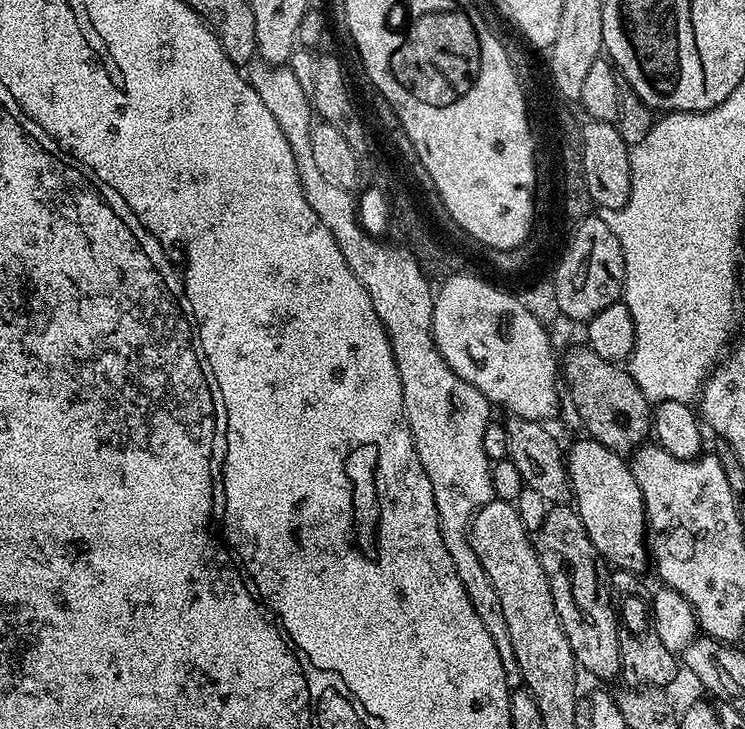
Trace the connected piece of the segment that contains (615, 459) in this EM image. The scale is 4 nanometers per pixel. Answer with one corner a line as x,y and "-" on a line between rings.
583,439
574,441
572,449
566,452
570,492
574,497
576,512
582,518
582,526
586,526
586,534
590,542
594,542
600,557
613,569
643,573
647,564
649,567
650,553
642,490
634,478
629,461
621,453
602,446
602,442
597,440

